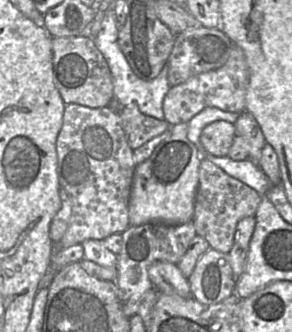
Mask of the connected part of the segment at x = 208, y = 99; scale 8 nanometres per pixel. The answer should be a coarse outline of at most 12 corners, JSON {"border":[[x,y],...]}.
{"border":[[234,44],[220,68],[170,87],[164,120],[188,123],[206,107],[242,113],[249,81]]}

